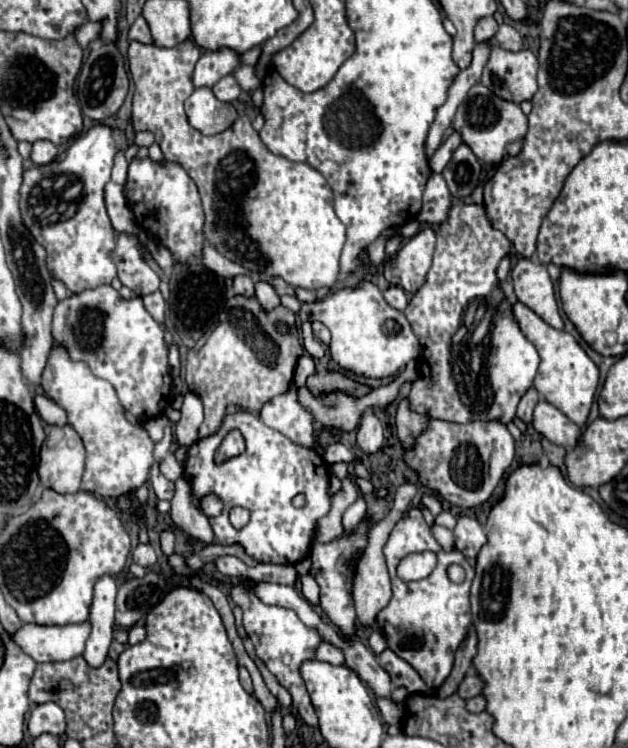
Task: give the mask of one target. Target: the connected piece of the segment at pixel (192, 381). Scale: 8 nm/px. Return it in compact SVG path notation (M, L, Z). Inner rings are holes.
M229 297L207 339L189 351L185 361L187 387L201 397L205 407L205 421L199 427L199 437L209 437L219 429L227 405L261 411L269 399L289 391L295 365L301 357L303 347L297 333L297 315L291 309L279 305L267 311L255 297ZM279 323L285 323L289 333L279 333Z

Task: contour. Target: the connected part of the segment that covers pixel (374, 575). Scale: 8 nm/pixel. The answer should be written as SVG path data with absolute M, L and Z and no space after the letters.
M405 483L397 489L395 493L395 505L391 509L391 513L379 521L371 531L369 531L369 539L367 539L367 547L363 549L359 561L357 561L357 569L355 569L355 579L353 579L353 601L355 601L355 611L357 611L357 619L363 625L373 625L375 623L375 615L377 611L381 611L389 599L391 599L391 581L389 581L389 573L385 567L385 557L383 557L383 547L387 543L387 537L391 533L391 529L395 527L395 523L401 519L401 515L409 509L409 503L413 499L413 495L417 493L417 487L411 483Z

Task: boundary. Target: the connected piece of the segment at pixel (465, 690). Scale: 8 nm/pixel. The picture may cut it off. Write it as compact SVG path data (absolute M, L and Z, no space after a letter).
M471 669L471 671L465 675L465 679L461 681L457 695L459 695L461 699L471 699L471 697L477 697L477 695L481 693L481 689L483 689L483 681L481 681L479 675Z

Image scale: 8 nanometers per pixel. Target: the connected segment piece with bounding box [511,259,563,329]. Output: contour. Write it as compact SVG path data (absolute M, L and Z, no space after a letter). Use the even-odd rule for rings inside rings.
M519 259L517 265L511 269L511 279L515 295L523 305L527 305L531 311L537 311L537 315L541 315L541 319L545 319L545 323L549 323L551 327L563 327L553 281L545 265L533 263L531 259Z

